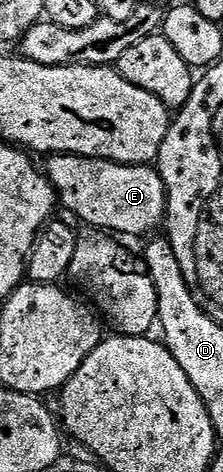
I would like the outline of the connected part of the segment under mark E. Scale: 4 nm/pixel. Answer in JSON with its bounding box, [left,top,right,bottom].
[46,154,168,236]

